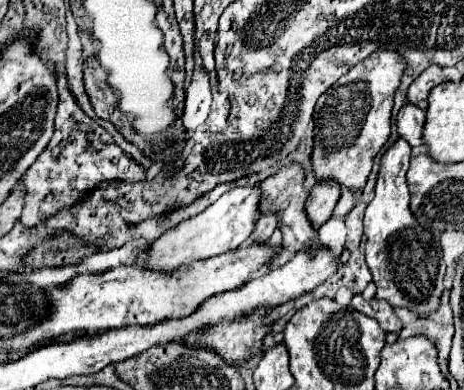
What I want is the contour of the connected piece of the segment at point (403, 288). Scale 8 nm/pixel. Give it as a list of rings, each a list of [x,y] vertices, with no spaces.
[[[399,139],[381,159],[381,171],[375,185],[375,197],[365,211],[365,261],[377,285],[377,299],[385,299],[391,307],[403,307],[417,315],[439,309],[443,295],[445,261],[435,235],[423,229],[409,209],[409,187],[405,173],[409,167],[411,147]]]

